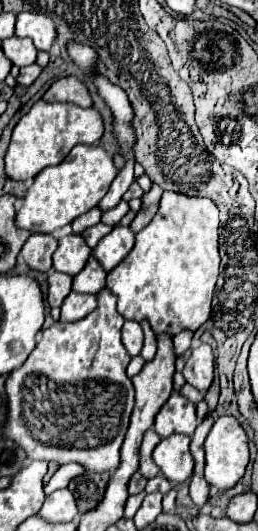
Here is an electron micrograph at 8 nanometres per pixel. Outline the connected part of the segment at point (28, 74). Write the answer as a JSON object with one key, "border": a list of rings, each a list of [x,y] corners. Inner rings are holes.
{"border":[[[29,64],[29,66],[21,68],[21,74],[17,76],[17,86],[31,86],[39,74],[41,74],[39,64]]]}

